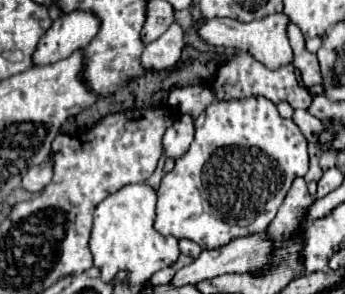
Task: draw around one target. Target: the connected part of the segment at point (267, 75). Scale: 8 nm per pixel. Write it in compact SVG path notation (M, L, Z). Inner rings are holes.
M234 55L230 57L216 75L216 81L212 83L212 91L216 95L216 99L220 101L230 101L230 99L246 99L246 97L266 97L270 99L274 105L278 105L280 101L290 103L294 109L302 107L308 109L310 107L310 93L306 87L298 85L296 79L296 69L292 63L278 67L278 69L268 69L266 65L262 65L260 61L256 61L252 55Z

